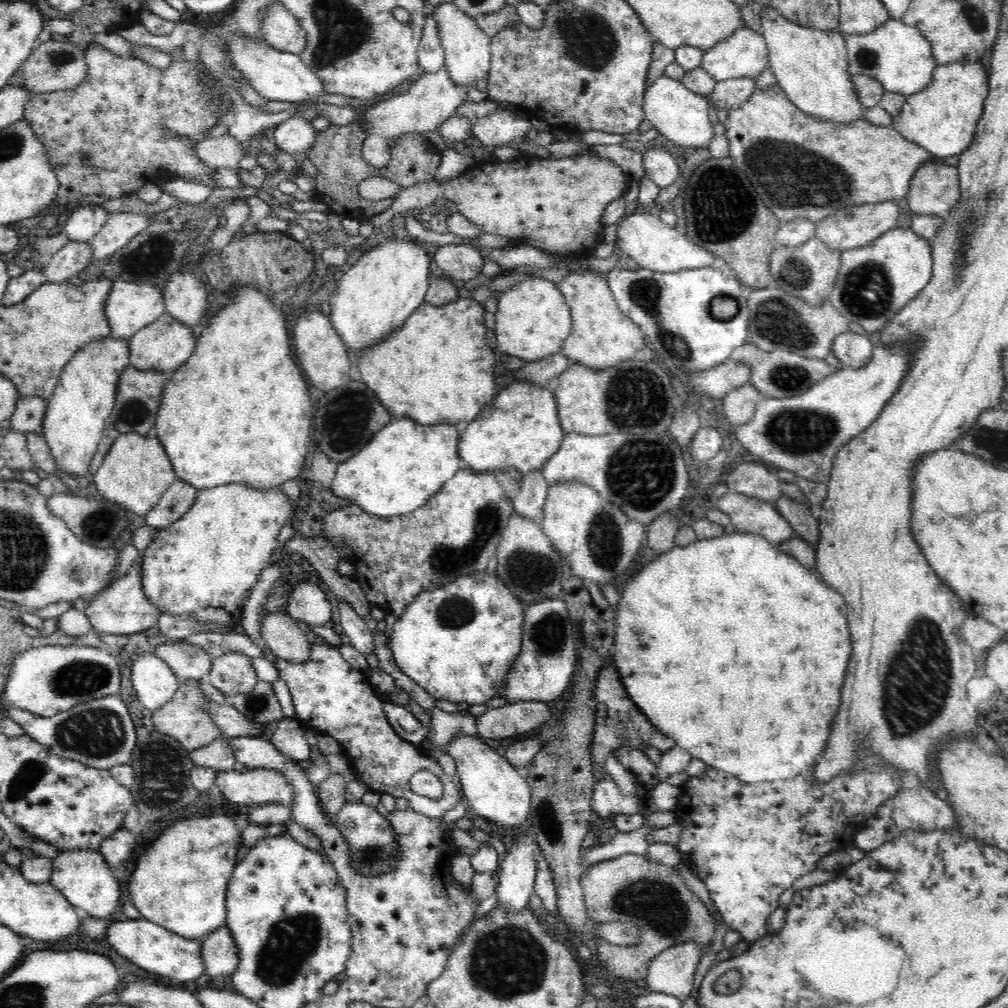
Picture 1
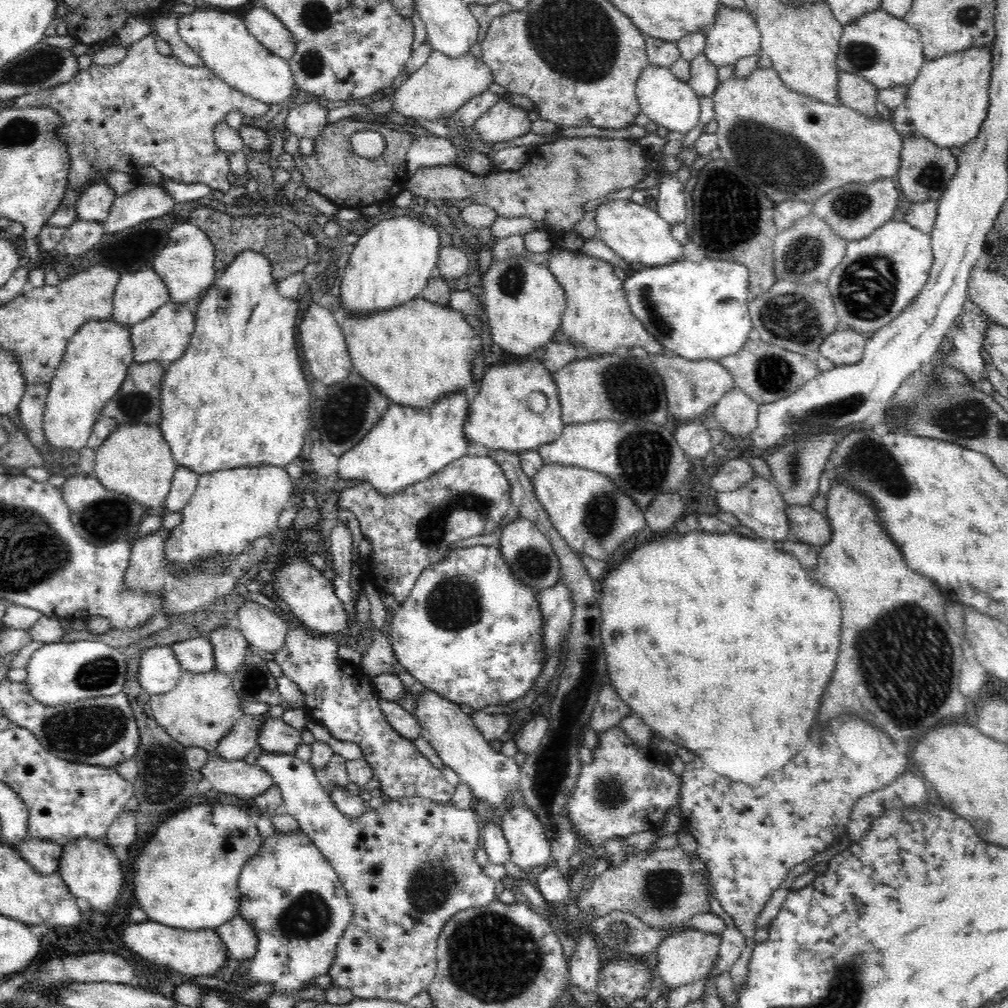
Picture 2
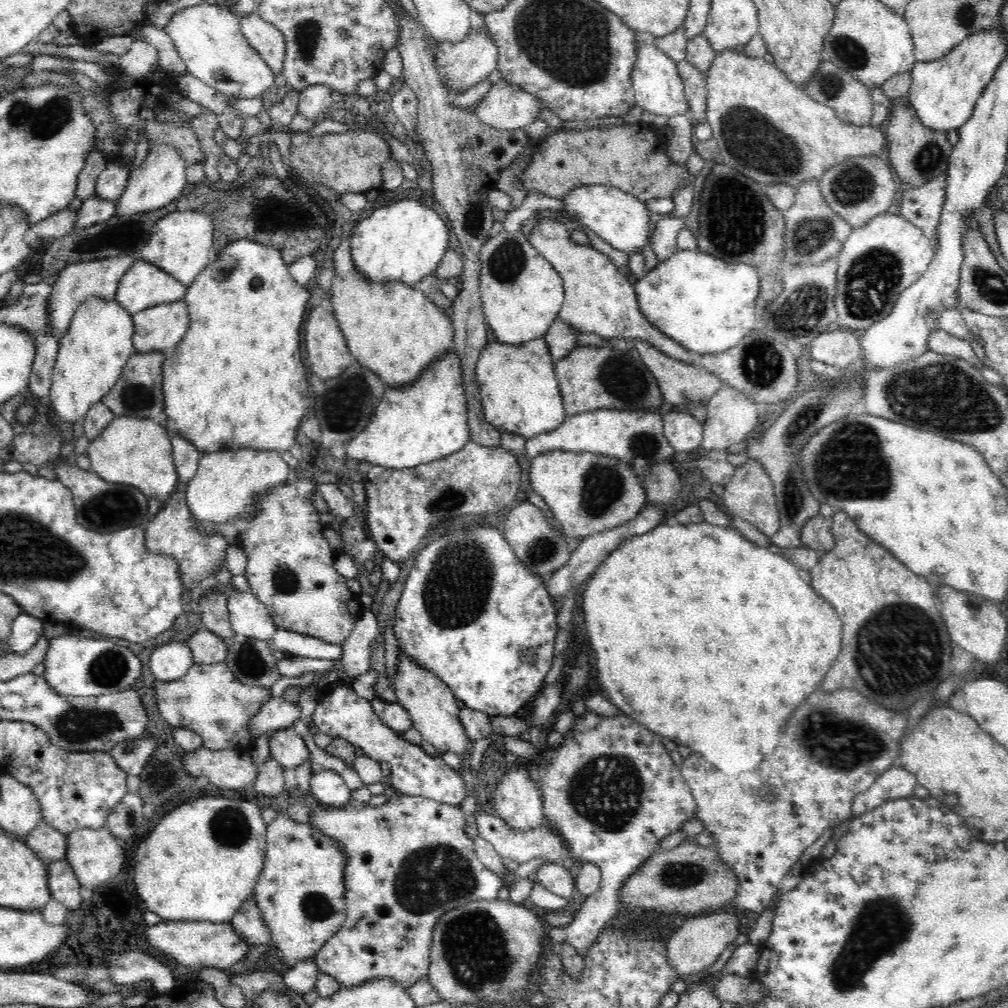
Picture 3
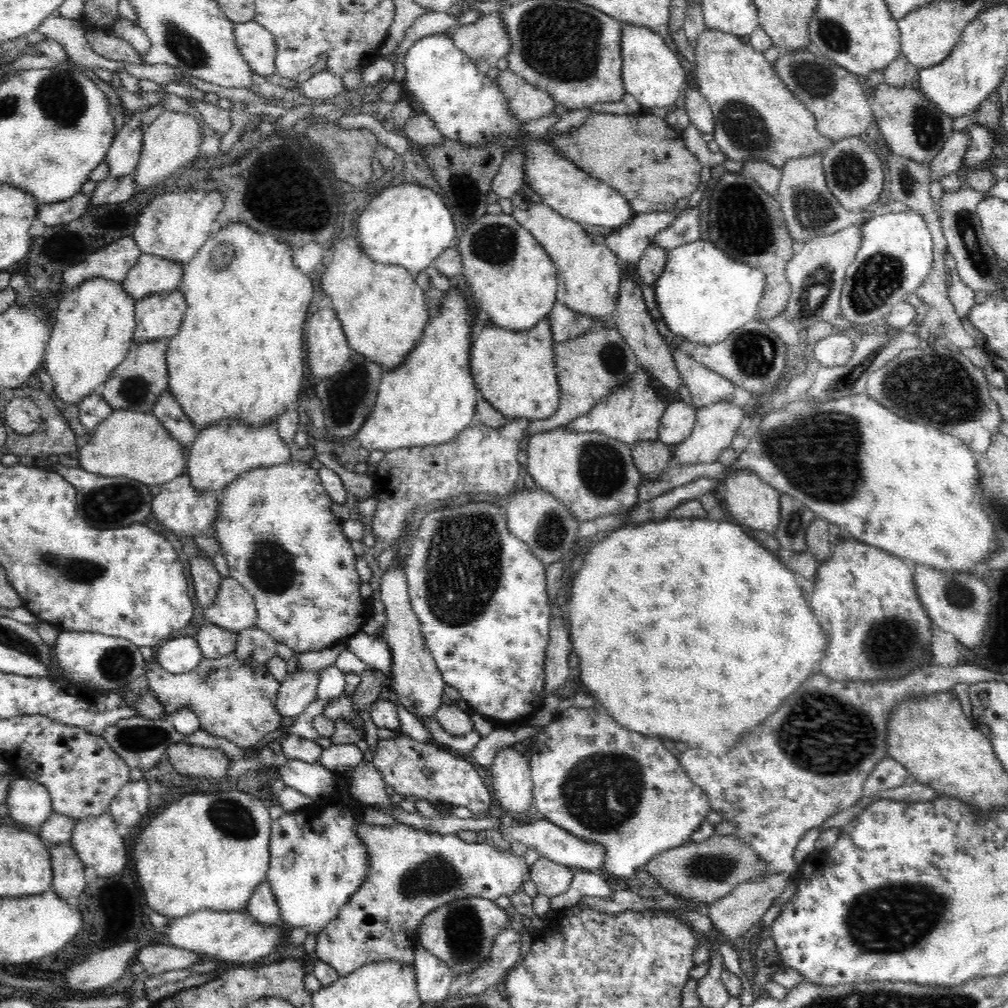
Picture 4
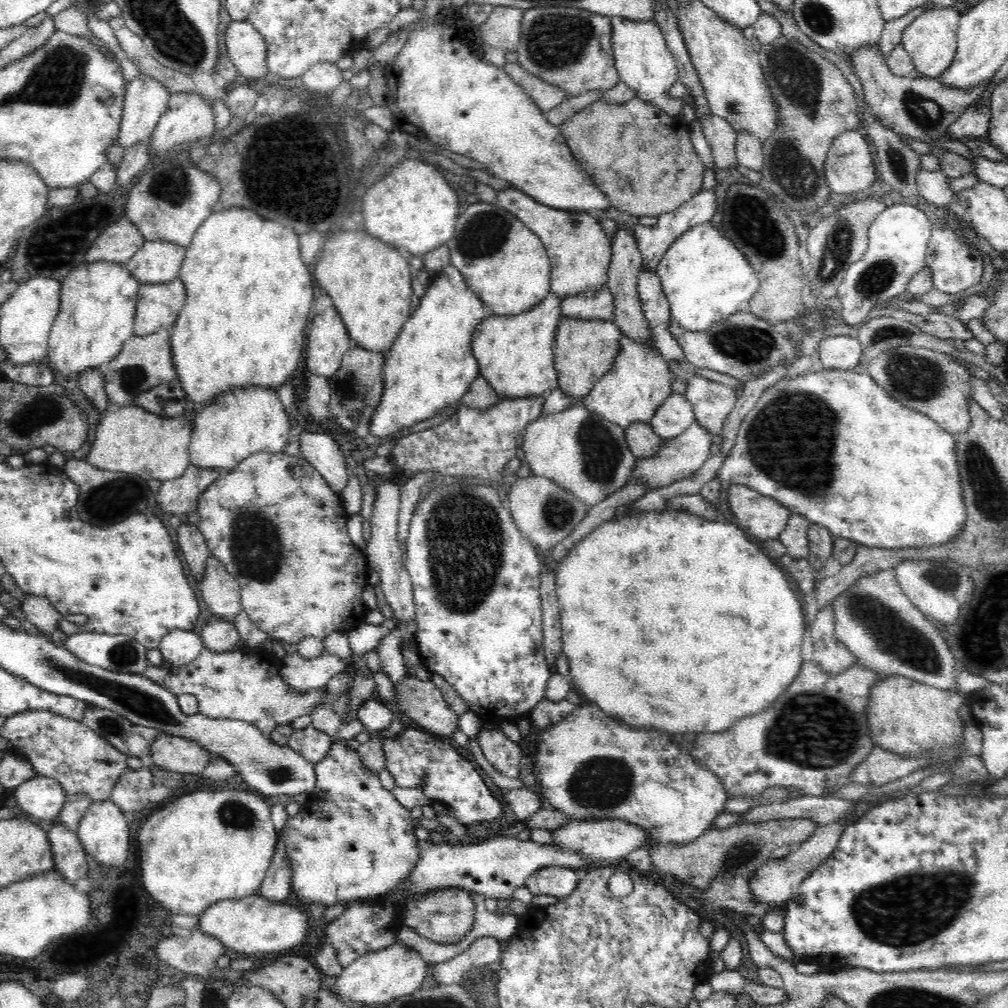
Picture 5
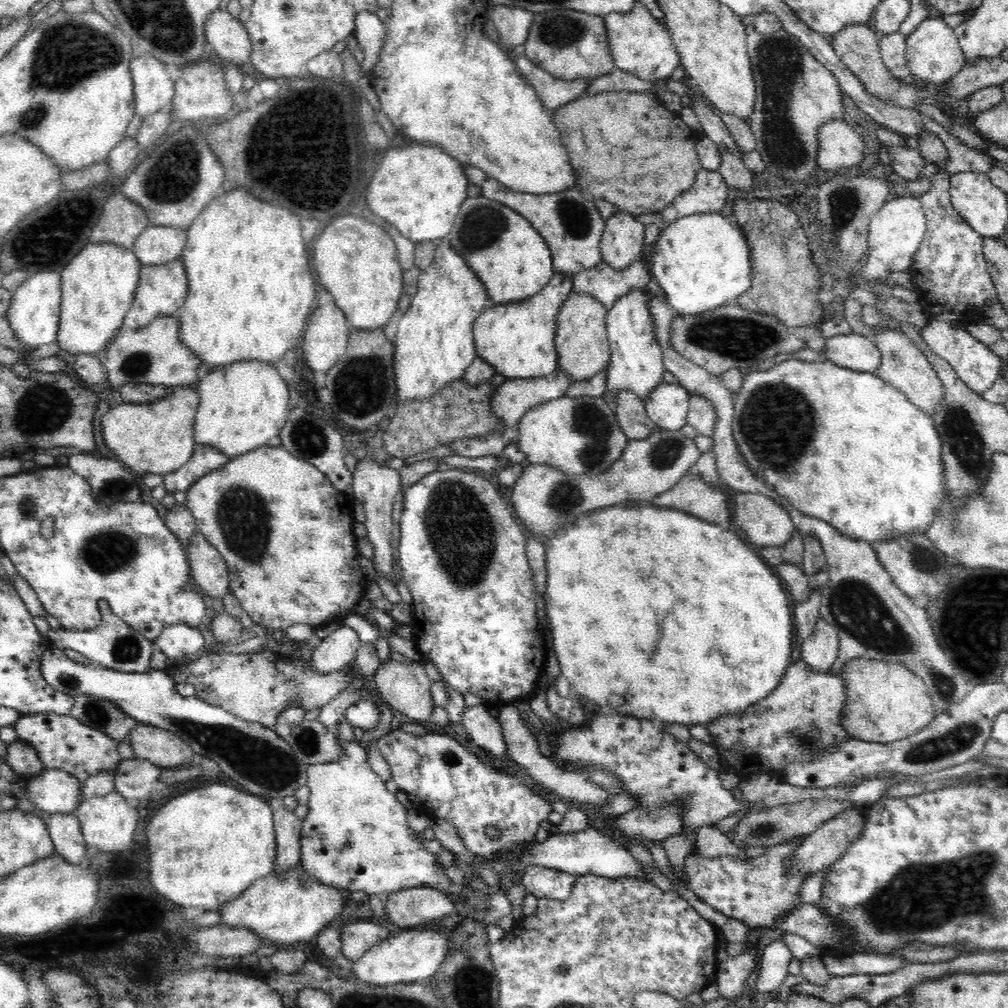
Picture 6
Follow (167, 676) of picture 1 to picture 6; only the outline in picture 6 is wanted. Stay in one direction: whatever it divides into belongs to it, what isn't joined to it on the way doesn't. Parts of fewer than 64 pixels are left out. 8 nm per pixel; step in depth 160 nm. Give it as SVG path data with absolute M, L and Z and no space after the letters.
M176 624L167 627L155 640L156 649L168 657L169 663L189 660L204 650L204 637L196 627Z

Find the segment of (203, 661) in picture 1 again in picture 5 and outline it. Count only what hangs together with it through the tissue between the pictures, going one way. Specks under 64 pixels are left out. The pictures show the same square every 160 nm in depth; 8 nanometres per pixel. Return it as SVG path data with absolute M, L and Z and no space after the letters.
M211 618L199 635L204 647L216 653L238 648L239 633L232 621Z

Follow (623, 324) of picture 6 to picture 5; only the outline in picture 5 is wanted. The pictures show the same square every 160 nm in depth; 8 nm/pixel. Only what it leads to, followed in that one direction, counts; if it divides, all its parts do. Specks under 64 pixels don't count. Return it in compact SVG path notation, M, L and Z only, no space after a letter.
M625 334L620 336L620 354L589 395L583 397L582 405L596 416L617 424L626 430L628 426L643 422L648 424L660 406L673 393L674 381L670 375L667 359L649 344L638 344Z

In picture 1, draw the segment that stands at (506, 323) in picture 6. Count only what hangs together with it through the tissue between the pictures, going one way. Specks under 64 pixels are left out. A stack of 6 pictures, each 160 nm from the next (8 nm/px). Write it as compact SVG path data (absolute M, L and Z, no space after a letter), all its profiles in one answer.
M514 379L511 385L498 392L496 398L482 408L478 418L472 420L463 431L458 445L462 467L474 470L477 474L484 470L490 470L489 474L496 474L496 471L506 472L513 468L523 476L528 472L541 470L544 464L558 452L565 437L560 424L553 388L538 387L532 383L522 383Z

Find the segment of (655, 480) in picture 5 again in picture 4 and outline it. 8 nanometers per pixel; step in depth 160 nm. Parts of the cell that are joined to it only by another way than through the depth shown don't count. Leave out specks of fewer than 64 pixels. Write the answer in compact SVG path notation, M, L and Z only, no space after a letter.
M714 401L714 404L699 408L696 412L696 422L692 428L692 434L684 439L684 442L676 444L672 459L680 465L710 464L718 461L722 450L730 448L738 428L746 416L747 408L730 403L730 401Z

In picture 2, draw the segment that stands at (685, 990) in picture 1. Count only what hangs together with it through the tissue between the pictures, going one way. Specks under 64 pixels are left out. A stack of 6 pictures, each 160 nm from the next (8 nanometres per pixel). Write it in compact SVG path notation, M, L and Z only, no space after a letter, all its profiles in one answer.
M696 929L670 934L656 948L658 954L656 978L658 983L666 990L671 990L705 978L717 960L720 944L720 934L710 934Z

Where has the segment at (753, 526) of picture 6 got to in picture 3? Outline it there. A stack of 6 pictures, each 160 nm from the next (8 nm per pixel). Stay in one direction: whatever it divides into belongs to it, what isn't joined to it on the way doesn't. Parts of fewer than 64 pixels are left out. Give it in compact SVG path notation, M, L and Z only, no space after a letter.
M749 459L746 464L735 467L734 476L726 484L722 500L732 514L747 520L766 536L771 538L778 532L780 517L775 490L769 474L757 460Z

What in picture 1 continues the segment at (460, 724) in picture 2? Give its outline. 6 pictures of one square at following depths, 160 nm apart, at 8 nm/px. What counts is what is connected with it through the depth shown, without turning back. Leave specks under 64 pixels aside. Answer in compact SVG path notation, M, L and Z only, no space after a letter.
M476 735L454 736L448 744L448 754L455 760L464 801L478 816L512 832L525 828L524 824L530 818L532 791L526 779L518 774L505 755L498 754Z

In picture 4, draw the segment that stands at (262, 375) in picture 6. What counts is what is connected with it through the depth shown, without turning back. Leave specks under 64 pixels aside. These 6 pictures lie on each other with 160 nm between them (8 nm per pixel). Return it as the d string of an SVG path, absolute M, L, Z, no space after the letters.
M226 418L216 426L197 432L194 444L190 446L187 472L192 488L196 491L216 492L228 488L238 476L262 466L284 464L290 459L290 447L278 435L277 420L272 420L260 428L250 428L241 420Z

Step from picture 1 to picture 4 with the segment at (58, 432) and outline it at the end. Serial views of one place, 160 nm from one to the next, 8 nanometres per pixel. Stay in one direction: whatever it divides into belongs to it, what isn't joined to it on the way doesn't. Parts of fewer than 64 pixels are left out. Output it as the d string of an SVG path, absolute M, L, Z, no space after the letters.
M92 278L82 282L78 288L68 290L59 301L56 320L52 327L45 356L44 367L51 376L54 394L68 406L80 404L86 397L99 391L110 378L114 368L126 360L136 328L135 300L126 294L121 282L111 282L105 278Z

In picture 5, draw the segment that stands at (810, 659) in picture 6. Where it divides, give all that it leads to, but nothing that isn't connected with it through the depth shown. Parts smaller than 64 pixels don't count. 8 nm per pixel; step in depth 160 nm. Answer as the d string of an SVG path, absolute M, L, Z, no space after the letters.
M830 604L819 610L816 620L808 627L814 643L814 663L832 676L838 676L859 664L837 637L835 619L834 606Z

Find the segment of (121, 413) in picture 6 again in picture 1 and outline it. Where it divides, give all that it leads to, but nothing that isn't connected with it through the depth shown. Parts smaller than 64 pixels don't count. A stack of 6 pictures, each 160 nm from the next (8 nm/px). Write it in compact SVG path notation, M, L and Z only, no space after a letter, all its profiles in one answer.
M137 432L120 433L105 454L103 463L93 478L100 496L116 502L134 515L145 516L164 492L177 480L173 464L155 433L142 436Z

